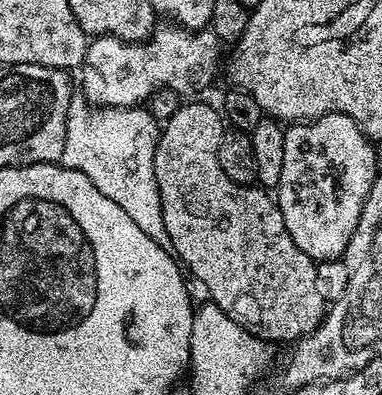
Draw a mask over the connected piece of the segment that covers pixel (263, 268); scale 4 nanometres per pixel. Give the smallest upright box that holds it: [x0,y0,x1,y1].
[154,100,326,344]

